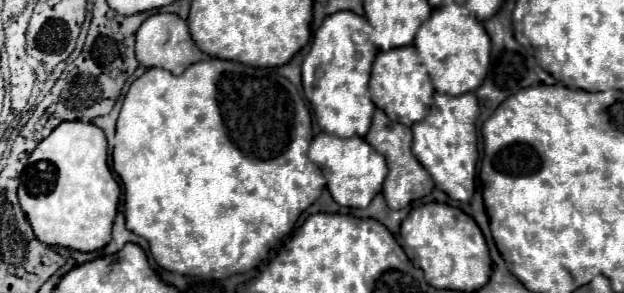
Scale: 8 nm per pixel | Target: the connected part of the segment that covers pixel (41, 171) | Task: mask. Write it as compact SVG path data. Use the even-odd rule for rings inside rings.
M64 122L38 144L22 172L18 200L40 242L94 252L112 240L110 232L118 212L120 186L112 178L106 158L104 130L92 122Z

